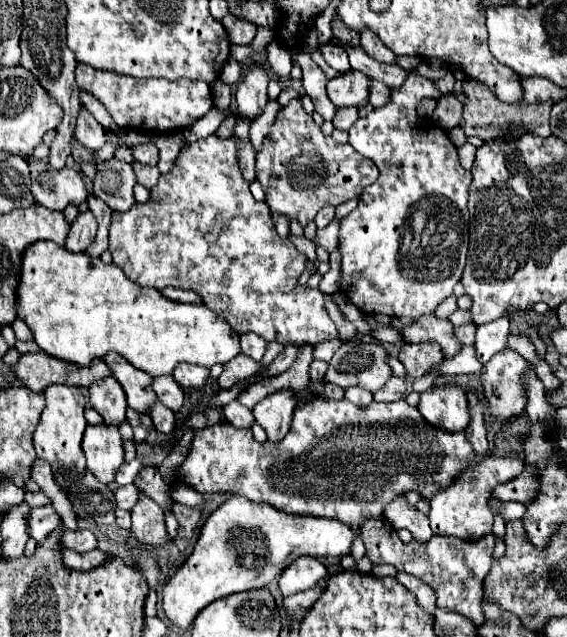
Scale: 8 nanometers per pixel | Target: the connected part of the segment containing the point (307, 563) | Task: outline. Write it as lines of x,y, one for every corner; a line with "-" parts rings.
297,557
281,575
279,579
279,589
283,595
293,595
297,591
311,589
321,577
327,575
325,565
317,557

